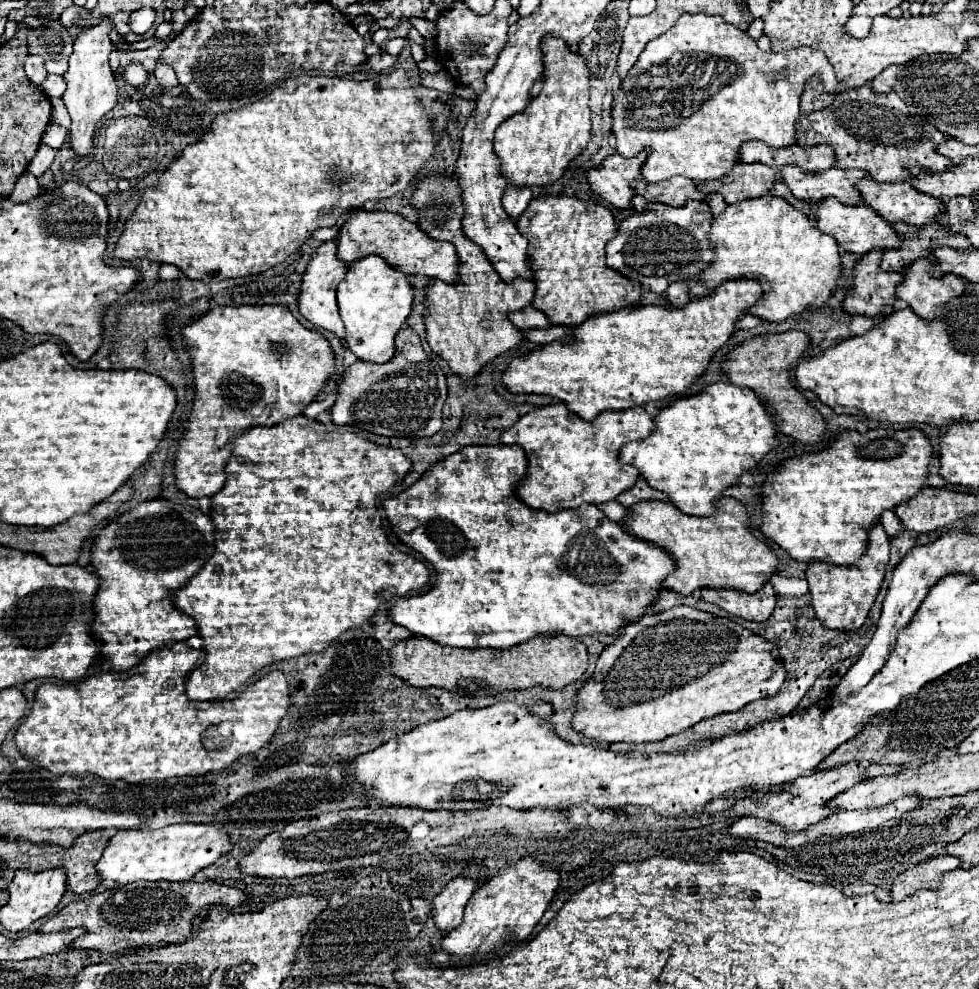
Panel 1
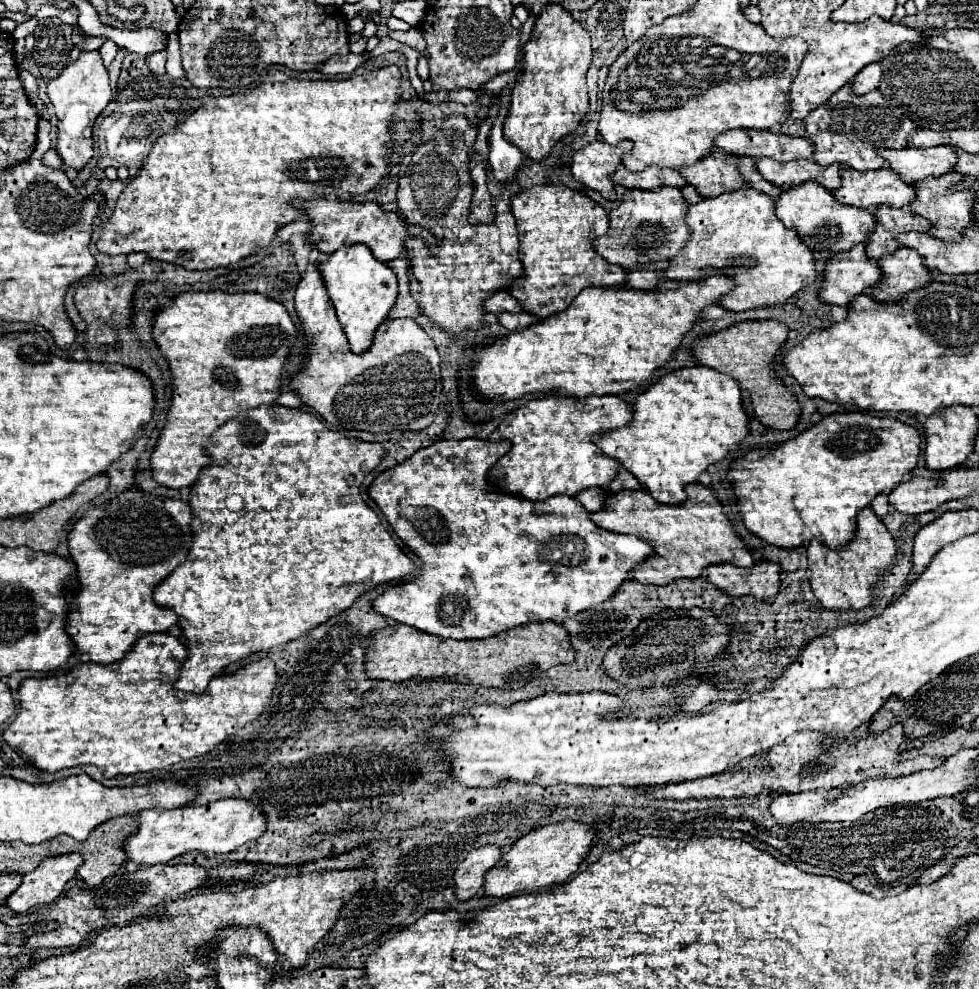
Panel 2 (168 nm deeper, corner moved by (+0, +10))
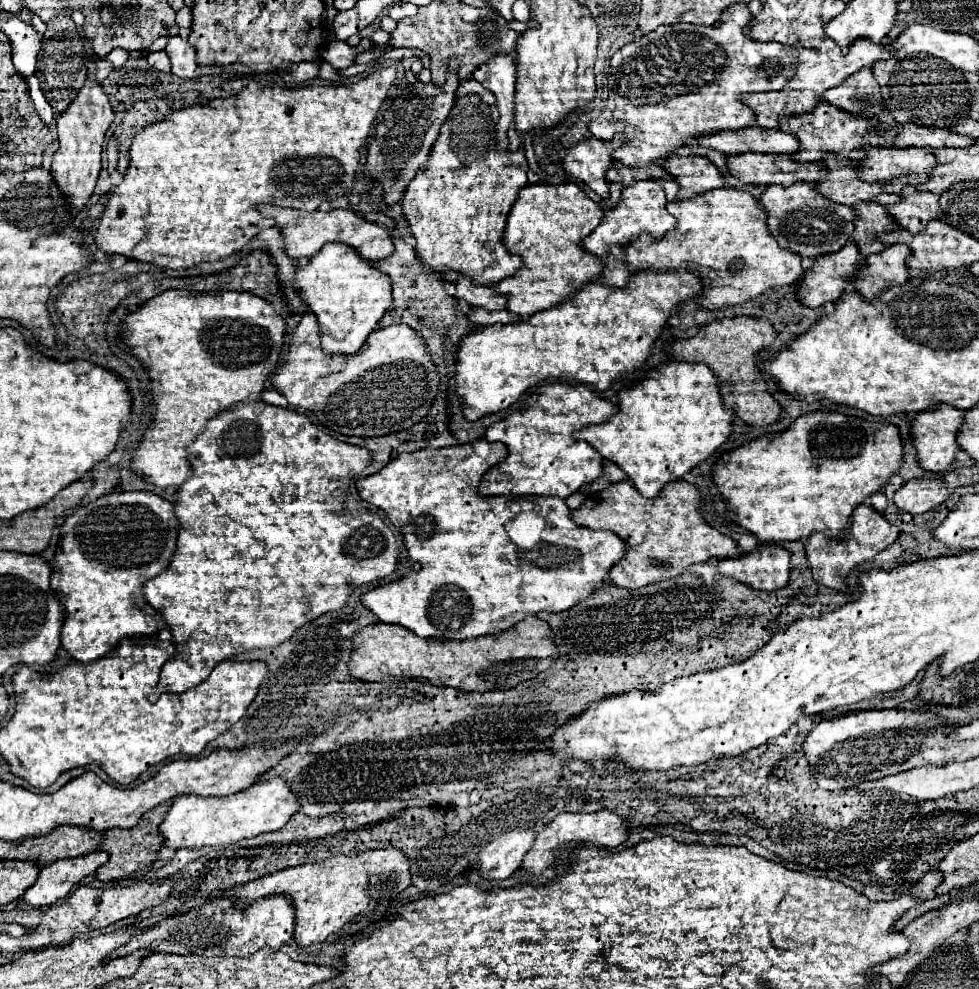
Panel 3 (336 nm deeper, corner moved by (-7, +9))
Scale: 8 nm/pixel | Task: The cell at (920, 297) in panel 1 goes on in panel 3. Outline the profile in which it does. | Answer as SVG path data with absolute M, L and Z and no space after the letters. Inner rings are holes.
M887 245L885 251L867 257L867 267L853 279L853 287L865 297L875 299L883 291L893 285L901 285L909 281L907 259L911 257L911 249L905 245Z

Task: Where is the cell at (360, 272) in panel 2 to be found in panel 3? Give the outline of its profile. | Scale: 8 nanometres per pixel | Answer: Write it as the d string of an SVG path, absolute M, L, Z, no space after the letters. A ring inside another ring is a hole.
M345 243L325 245L307 265L301 265L295 275L295 287L303 295L309 311L319 319L325 353L357 353L393 303L389 275L369 265L367 259Z

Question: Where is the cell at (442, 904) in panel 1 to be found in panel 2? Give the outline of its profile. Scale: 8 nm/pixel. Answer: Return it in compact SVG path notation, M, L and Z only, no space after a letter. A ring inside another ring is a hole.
M488 844L472 850L454 874L454 884L456 884L454 892L458 900L474 898L476 892L482 888L484 874L492 870L500 858L502 858L502 848L496 844Z

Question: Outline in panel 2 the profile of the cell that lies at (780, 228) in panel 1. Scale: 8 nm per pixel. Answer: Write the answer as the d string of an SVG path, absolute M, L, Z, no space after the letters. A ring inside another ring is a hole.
M740 188L728 194L720 194L718 198L704 198L698 204L690 206L686 214L686 224L690 226L690 240L686 246L670 260L670 266L664 270L664 278L668 280L693 282L699 280L699 272L706 268L714 268L724 276L730 276L736 286L730 294L724 294L718 304L730 312L742 312L760 306L774 306L786 302L792 294L796 294L802 286L816 282L814 256L804 242L798 240L794 230L788 230L774 214L774 200L766 194L760 194L752 188Z

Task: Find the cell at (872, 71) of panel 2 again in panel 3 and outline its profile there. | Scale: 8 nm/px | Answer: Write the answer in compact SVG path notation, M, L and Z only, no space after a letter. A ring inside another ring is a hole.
M861 69L845 79L845 83L839 87L825 91L823 101L859 115L877 115L877 111L883 109L879 85L871 69Z

